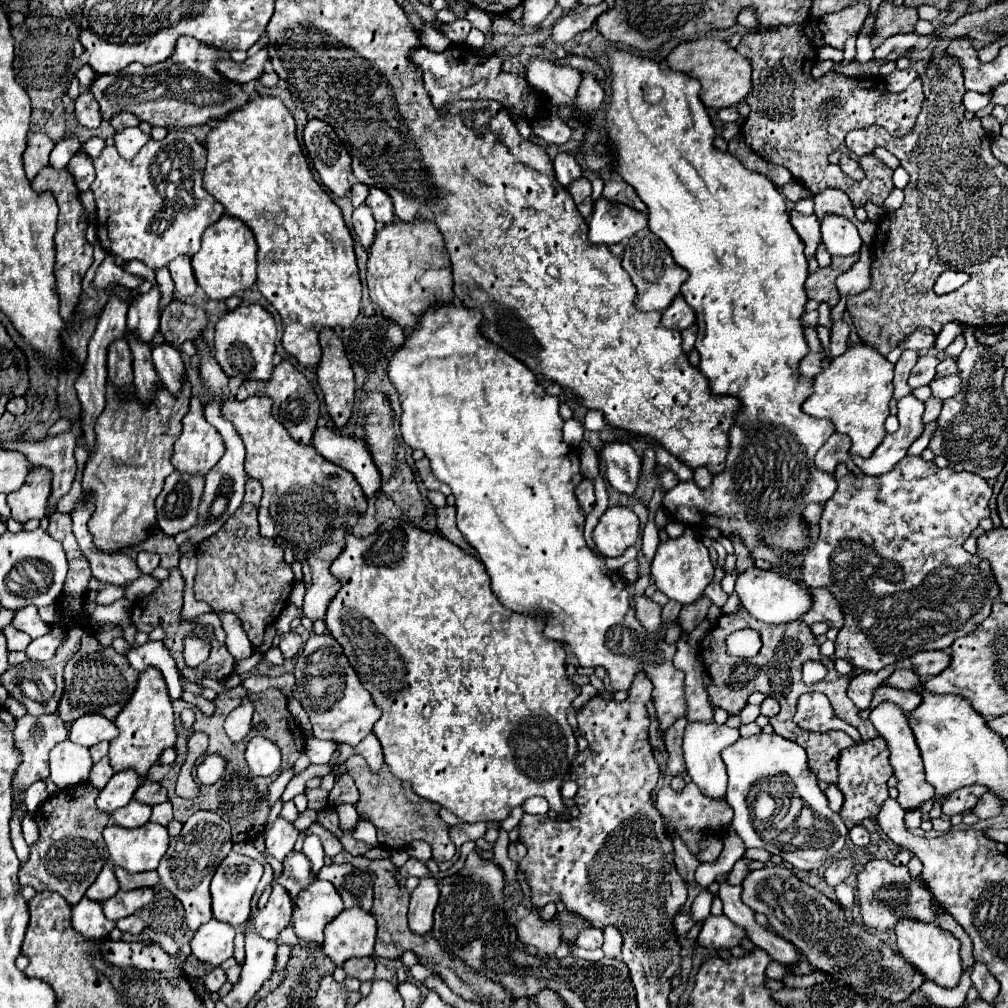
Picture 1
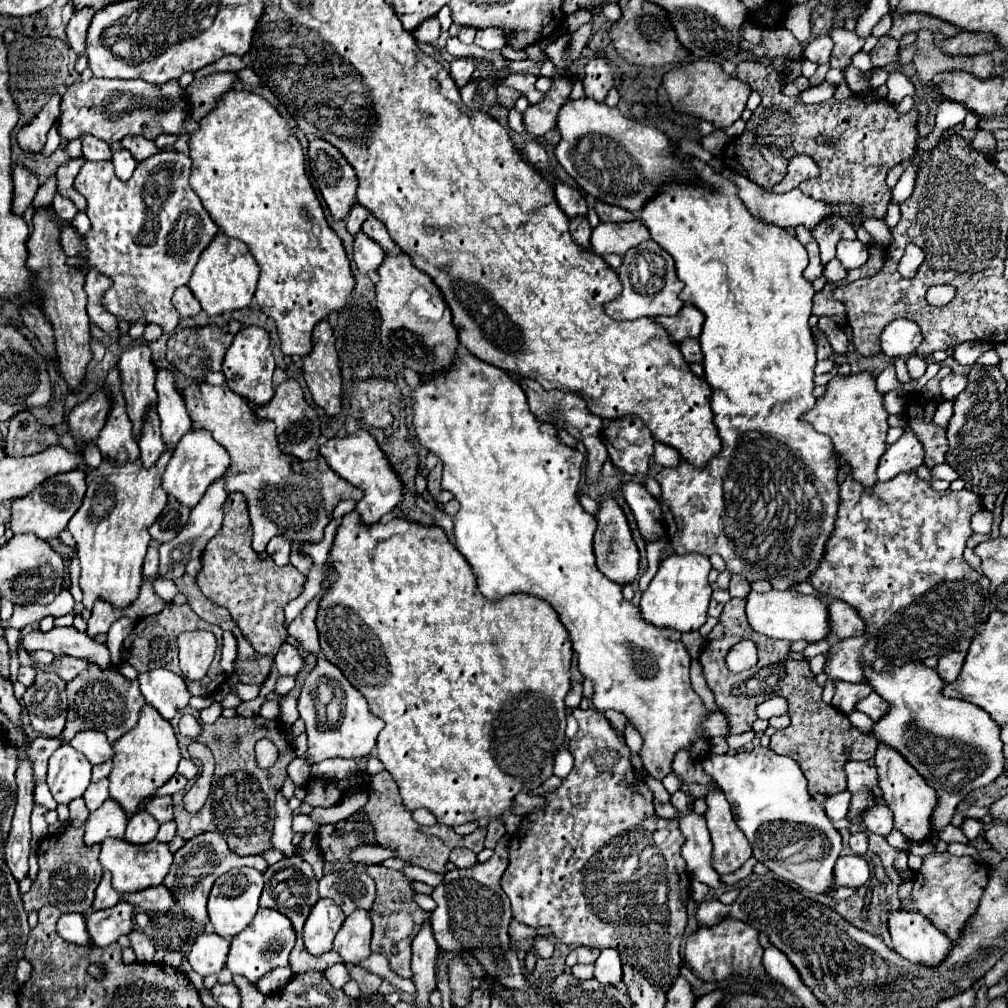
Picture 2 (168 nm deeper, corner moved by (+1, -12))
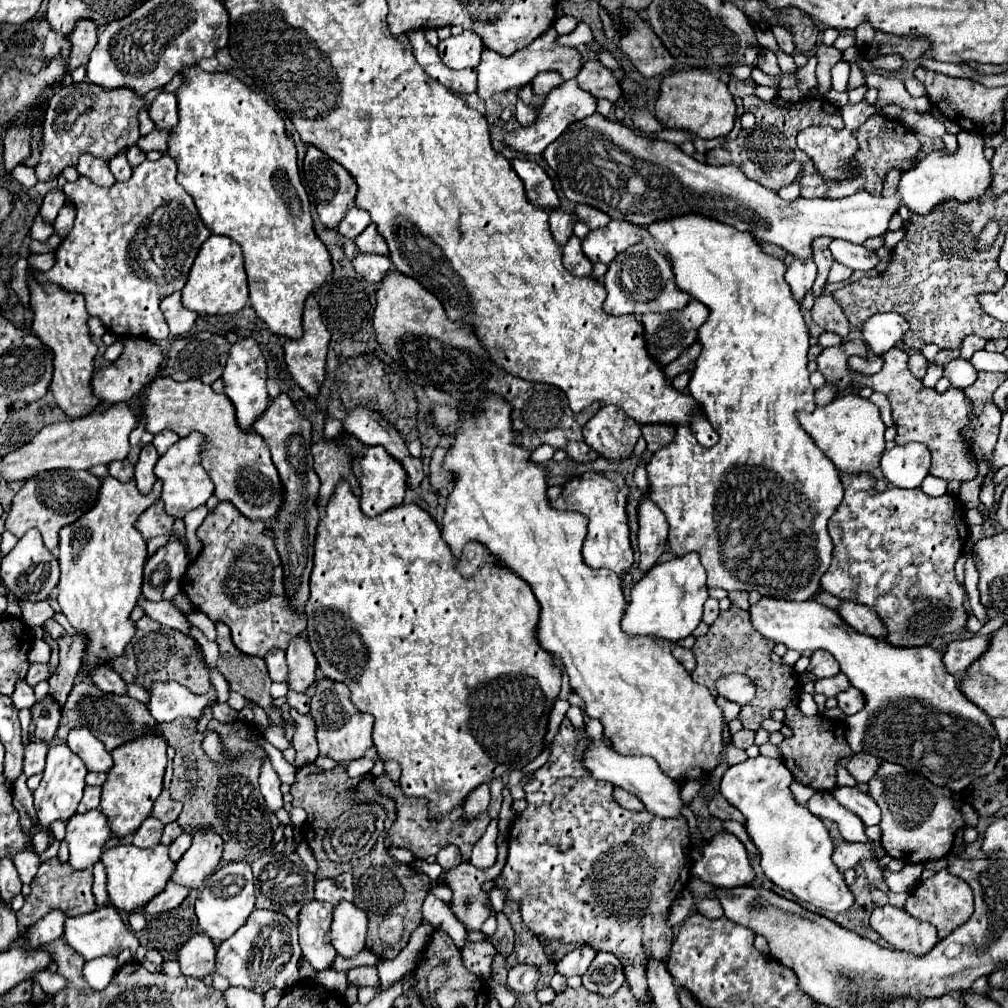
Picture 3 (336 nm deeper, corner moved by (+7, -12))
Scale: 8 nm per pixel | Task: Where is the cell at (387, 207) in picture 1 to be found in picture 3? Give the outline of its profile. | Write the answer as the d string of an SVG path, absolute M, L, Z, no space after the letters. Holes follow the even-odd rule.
M368 224L368 228L356 236L356 246L358 246L358 252L362 254L384 254L388 256L388 246L386 246L386 240L378 234L376 230L376 224Z

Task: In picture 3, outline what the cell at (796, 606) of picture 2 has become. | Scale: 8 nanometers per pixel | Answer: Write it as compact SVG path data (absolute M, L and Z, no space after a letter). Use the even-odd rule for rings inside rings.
M760 598L750 606L750 620L762 636L774 640L776 644L784 644L798 652L814 652L818 648L828 650L838 660L840 670L848 676L850 684L864 692L864 710L846 718L848 744L852 744L852 752L868 752L886 762L900 764L922 774L934 786L946 786L952 792L964 790L974 778L988 776L996 768L1002 756L996 730L990 718L976 704L964 698L956 678L942 664L942 652L934 648L892 648L872 636L854 632L836 610L830 610L814 600L794 602L782 598Z

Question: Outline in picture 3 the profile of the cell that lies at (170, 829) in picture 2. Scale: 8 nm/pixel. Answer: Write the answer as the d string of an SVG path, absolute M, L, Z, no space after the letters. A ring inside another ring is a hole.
M172 822L172 824L166 824L164 826L164 832L162 832L162 844L170 844L174 838L178 838L182 834L182 828L176 824L176 822Z

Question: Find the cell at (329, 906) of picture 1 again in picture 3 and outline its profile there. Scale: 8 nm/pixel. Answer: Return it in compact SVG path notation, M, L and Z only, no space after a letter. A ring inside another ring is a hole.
M318 900L308 902L300 910L300 948L304 958L316 968L326 970L330 968L336 950L330 944L330 924L332 924L332 904L324 904Z

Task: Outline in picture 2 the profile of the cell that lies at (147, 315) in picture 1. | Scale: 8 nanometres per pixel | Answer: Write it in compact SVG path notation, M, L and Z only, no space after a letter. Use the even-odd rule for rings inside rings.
M144 342L128 348L118 360L118 372L122 372L122 392L126 392L126 412L134 424L134 438L142 430L142 416L150 404L156 406L158 396L154 388L156 368L150 358L150 348Z

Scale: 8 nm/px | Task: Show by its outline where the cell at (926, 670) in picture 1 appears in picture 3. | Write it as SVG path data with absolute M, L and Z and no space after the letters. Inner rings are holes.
M970 636L964 640L950 642L946 654L944 654L944 666L950 674L960 676L972 664L988 646L988 636Z

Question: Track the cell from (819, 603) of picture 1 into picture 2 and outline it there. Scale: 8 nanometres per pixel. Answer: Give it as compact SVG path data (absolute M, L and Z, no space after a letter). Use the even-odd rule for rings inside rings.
M842 600L830 602L830 626L832 626L832 638L850 638L850 636L862 636L864 634L864 620L860 614Z

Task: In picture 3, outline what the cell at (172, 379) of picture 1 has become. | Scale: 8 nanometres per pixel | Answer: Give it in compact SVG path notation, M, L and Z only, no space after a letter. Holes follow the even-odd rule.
M162 430L162 432L158 432L154 436L154 440L152 440L152 444L156 446L156 450L158 450L158 454L164 454L172 444L176 444L180 438L176 436L176 433L170 430Z

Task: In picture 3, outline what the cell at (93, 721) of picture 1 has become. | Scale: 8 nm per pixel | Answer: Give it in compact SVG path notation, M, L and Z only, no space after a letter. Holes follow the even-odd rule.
M80 728L80 730L72 730L68 734L66 744L70 746L70 750L74 754L78 754L86 768L92 772L108 772L112 768L112 756L110 752L104 748L104 744L92 736L90 730Z

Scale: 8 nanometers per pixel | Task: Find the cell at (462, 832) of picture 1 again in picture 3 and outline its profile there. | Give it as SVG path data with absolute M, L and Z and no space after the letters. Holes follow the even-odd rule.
M446 846L446 848L442 848L442 850L436 854L436 862L438 862L444 870L454 868L454 866L458 866L458 864L462 862L460 850L458 850L456 846Z

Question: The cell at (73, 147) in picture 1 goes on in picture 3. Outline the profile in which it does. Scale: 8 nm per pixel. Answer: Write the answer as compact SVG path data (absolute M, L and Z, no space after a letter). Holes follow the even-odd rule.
M36 216L30 232L32 232L32 238L34 238L34 240L44 242L44 240L48 240L48 238L52 236L52 232L54 232L54 224L52 224L52 222L46 222L42 216Z

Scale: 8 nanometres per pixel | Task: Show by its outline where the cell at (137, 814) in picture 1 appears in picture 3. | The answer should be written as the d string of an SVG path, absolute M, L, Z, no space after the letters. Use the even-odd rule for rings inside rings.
M148 816L140 828L132 834L132 844L134 846L140 846L140 848L150 848L154 844L160 842L160 832L162 832L164 824L152 816Z

